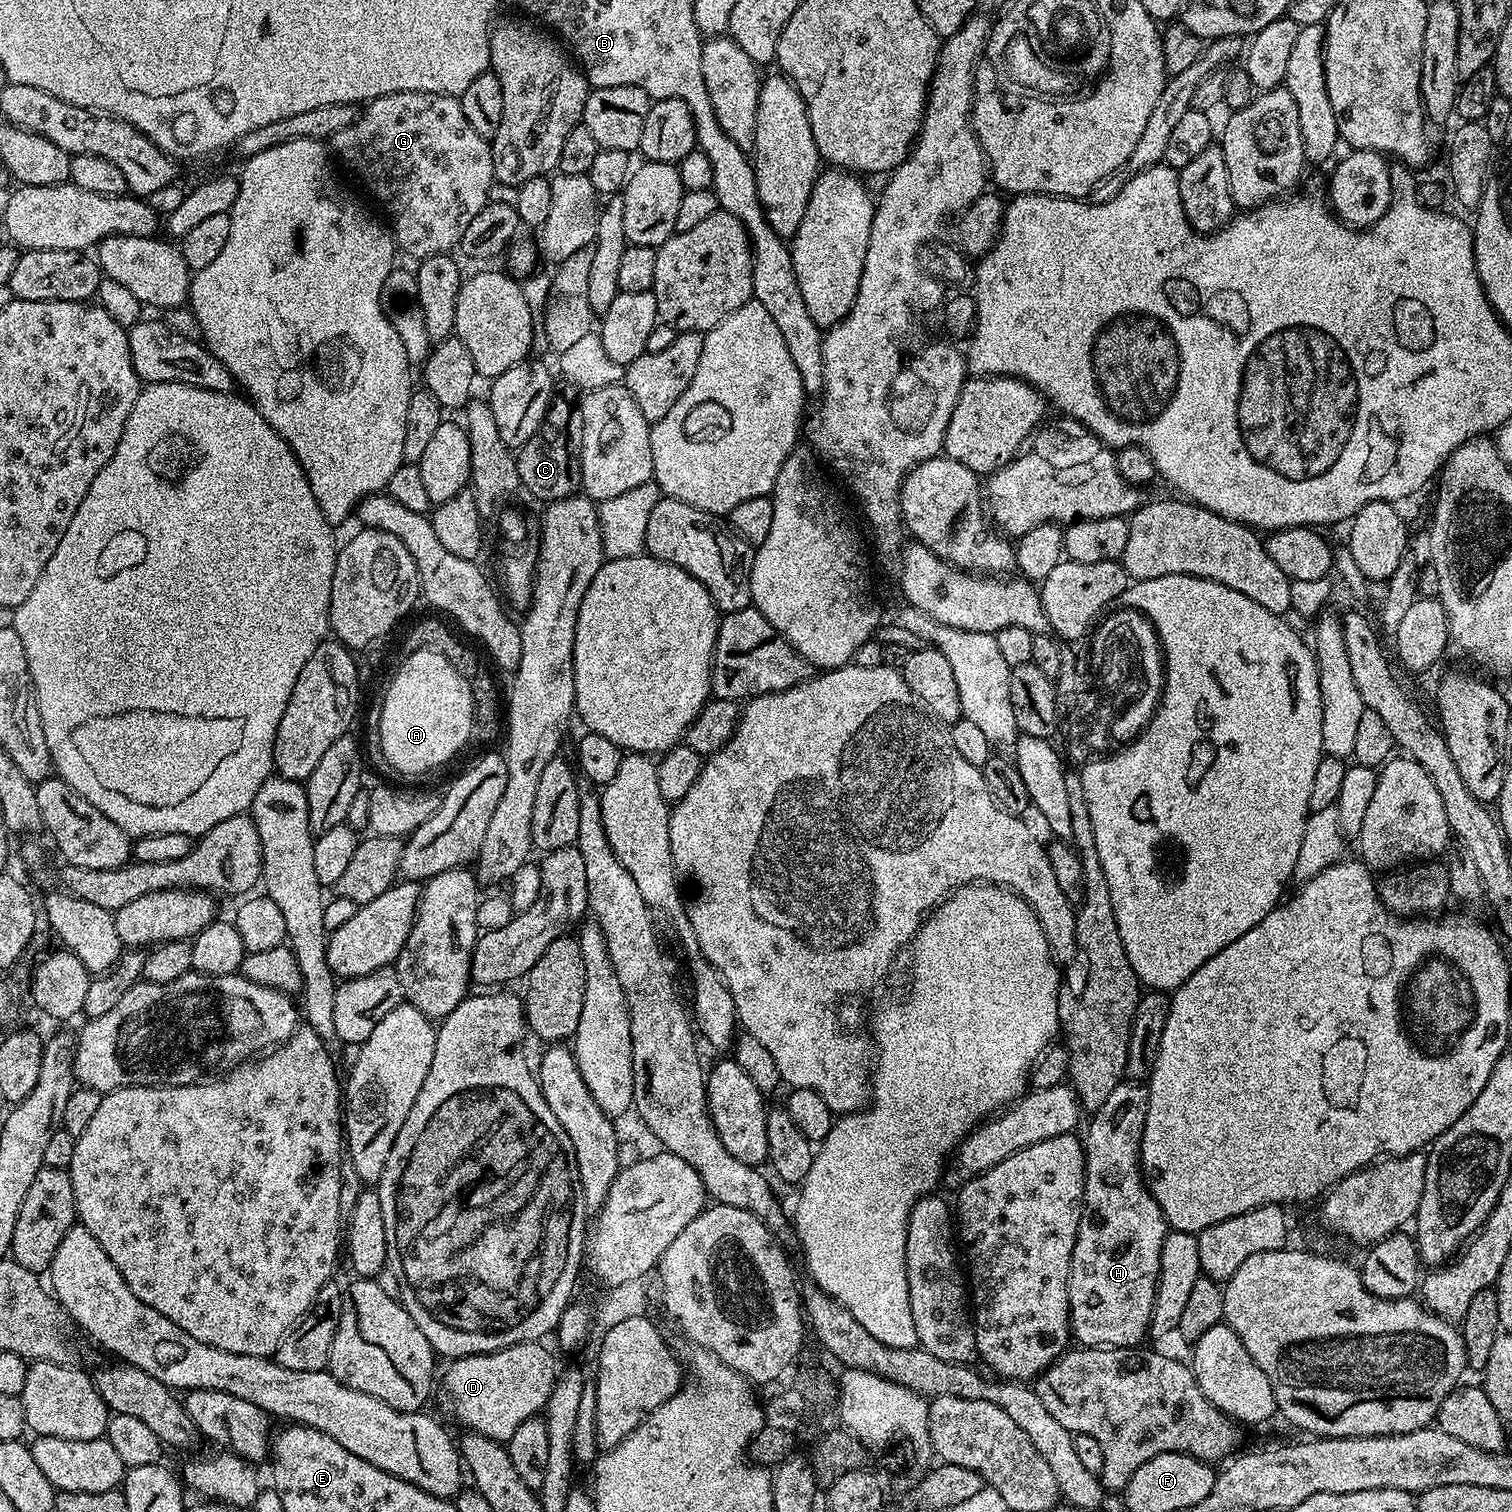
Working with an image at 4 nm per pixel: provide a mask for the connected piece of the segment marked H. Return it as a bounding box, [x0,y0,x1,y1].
[1068,1082,1170,1348]

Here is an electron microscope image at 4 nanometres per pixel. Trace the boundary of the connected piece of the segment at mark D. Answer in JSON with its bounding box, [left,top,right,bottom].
[444,1342,558,1442]

